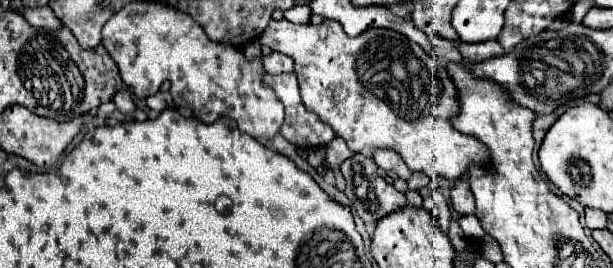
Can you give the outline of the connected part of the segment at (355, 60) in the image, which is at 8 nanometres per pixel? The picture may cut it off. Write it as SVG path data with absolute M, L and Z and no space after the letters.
M272 19L258 41L268 45L272 51L294 59L306 109L328 123L354 153L362 149L390 147L402 155L412 171L424 171L432 177L436 175L446 179L460 179L468 171L468 163L488 161L490 153L482 141L474 139L472 135L464 135L450 125L450 117L454 115L454 87L450 85L446 67L440 65L438 73L438 61L402 33L390 29L368 29L358 37L348 37L342 31L342 25L330 19L322 21L320 25L296 25L288 19Z

